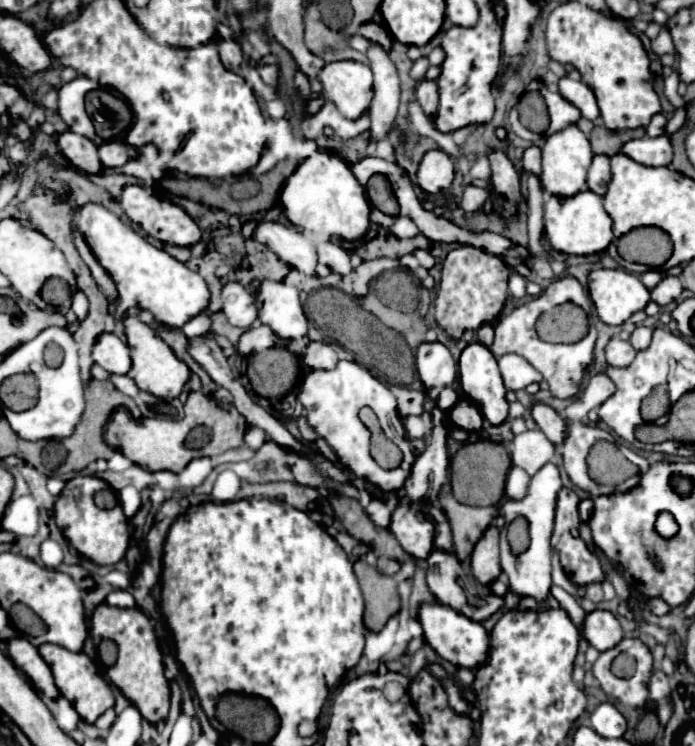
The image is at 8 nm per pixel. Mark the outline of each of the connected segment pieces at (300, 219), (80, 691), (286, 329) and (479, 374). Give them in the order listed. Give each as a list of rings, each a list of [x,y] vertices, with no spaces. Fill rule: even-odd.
[[[320,150],[304,160],[286,180],[280,192],[280,202],[292,224],[314,232],[340,236],[344,240],[358,240],[370,226],[370,202],[366,200],[364,188],[352,174],[350,164],[332,150]]]
[[[42,644],[38,648],[38,652],[44,658],[44,662],[48,662],[60,694],[66,700],[70,700],[70,704],[76,708],[76,712],[82,716],[82,720],[92,724],[92,722],[96,722],[96,718],[100,714],[104,714],[108,708],[114,706],[114,694],[110,690],[110,684],[98,674],[98,668],[94,666],[94,662],[86,654],[70,652],[62,646],[56,646],[56,644]]]
[[[262,280],[256,300],[262,300],[258,318],[270,326],[278,338],[296,340],[306,336],[308,320],[304,316],[298,290],[284,282]]]
[[[480,342],[468,344],[460,354],[458,370],[460,370],[460,384],[462,384],[462,390],[466,392],[466,396],[480,406],[484,418],[490,424],[494,424],[494,426],[502,424],[508,418],[508,402],[504,398],[506,388],[502,384],[502,376],[500,376],[500,370],[498,370],[498,364],[496,364],[496,358],[492,356],[492,352]]]

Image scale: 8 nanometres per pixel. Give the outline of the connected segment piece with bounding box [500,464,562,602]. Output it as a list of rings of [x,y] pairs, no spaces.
[[[546,464],[544,468],[540,468],[532,482],[530,482],[530,490],[528,496],[520,502],[512,502],[508,500],[502,506],[502,516],[506,518],[506,526],[514,520],[514,518],[526,518],[528,520],[528,532],[530,532],[530,548],[520,554],[520,556],[512,556],[508,540],[506,540],[506,528],[500,530],[500,566],[502,572],[508,576],[508,588],[510,592],[514,592],[516,596],[532,596],[538,602],[544,602],[546,596],[550,594],[550,586],[552,586],[552,578],[550,578],[550,536],[552,536],[552,528],[554,528],[554,508],[556,508],[556,494],[562,488],[562,480],[560,480],[560,472],[554,464]]]

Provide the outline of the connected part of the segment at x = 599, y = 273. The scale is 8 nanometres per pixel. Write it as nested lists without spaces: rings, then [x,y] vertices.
[[[594,270],[588,274],[588,292],[604,324],[620,326],[634,312],[644,310],[650,292],[636,274],[625,270]]]

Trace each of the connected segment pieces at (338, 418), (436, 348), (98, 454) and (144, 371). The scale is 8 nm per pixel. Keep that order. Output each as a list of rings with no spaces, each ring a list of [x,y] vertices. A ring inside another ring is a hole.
[[[342,360],[342,362],[338,362],[338,366],[334,370],[312,370],[300,388],[298,400],[304,404],[308,424],[318,432],[318,436],[322,436],[332,446],[332,450],[336,450],[338,458],[358,478],[368,480],[370,484],[374,484],[376,488],[380,488],[386,494],[398,492],[404,486],[404,482],[410,474],[410,468],[414,464],[414,452],[404,436],[404,426],[402,426],[402,420],[396,410],[394,394],[380,380],[376,380],[364,366]],[[362,406],[370,406],[374,410],[374,414],[378,414],[384,434],[388,438],[392,438],[404,452],[404,460],[396,470],[384,470],[372,460],[370,448],[368,448],[370,432],[368,432],[368,428],[360,428],[360,418],[358,418],[358,412]]]
[[[440,342],[422,344],[418,348],[416,368],[426,388],[446,388],[452,386],[456,378],[456,362],[450,350]]]
[[[92,380],[90,384],[86,384],[86,398],[90,398],[90,400],[86,402],[86,412],[82,414],[82,420],[78,422],[74,434],[62,440],[64,448],[68,450],[68,458],[66,458],[66,462],[62,464],[62,468],[60,468],[58,472],[72,472],[72,470],[78,472],[78,470],[84,470],[84,468],[88,466],[88,462],[92,462],[92,460],[98,460],[98,458],[108,460],[108,458],[114,454],[114,450],[108,448],[108,446],[104,444],[104,438],[102,438],[102,430],[104,430],[104,424],[106,424],[108,416],[110,416],[112,410],[118,408],[120,404],[122,404],[122,406],[136,406],[132,398],[120,394],[108,380],[106,380],[106,382]],[[72,464],[74,464],[74,466],[72,466]],[[70,466],[72,466],[72,468],[70,468]]]
[[[128,316],[124,320],[124,328],[126,328],[128,346],[132,350],[132,370],[130,370],[130,376],[136,382],[136,386],[140,390],[150,392],[150,394],[154,394],[158,398],[164,398],[164,400],[178,398],[182,388],[184,388],[184,384],[190,378],[188,366],[184,362],[180,362],[174,356],[172,348],[158,336],[158,332],[154,328],[150,328],[148,324],[144,324],[142,320]]]

